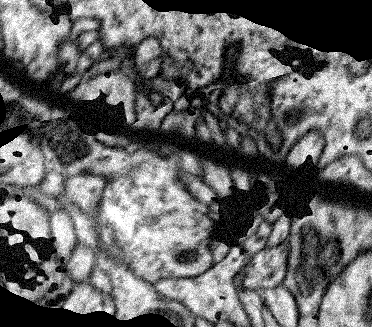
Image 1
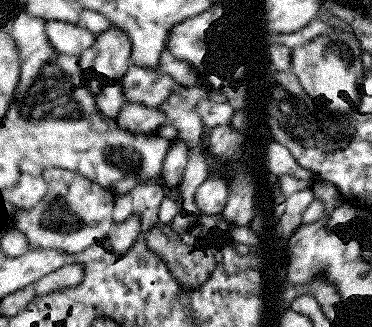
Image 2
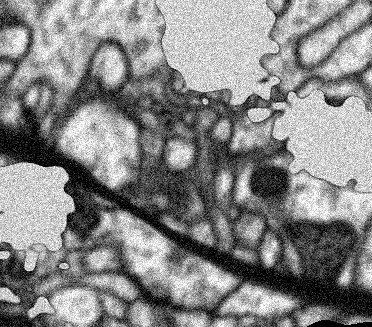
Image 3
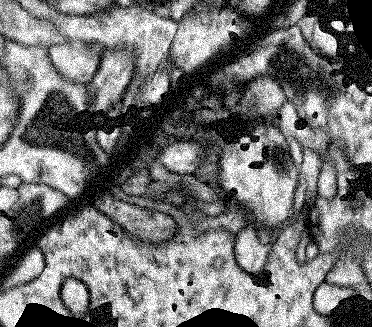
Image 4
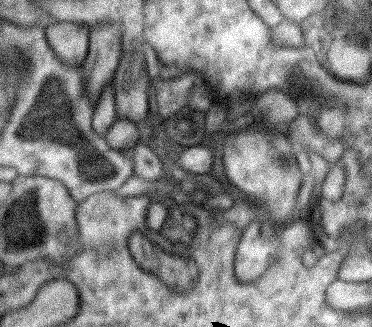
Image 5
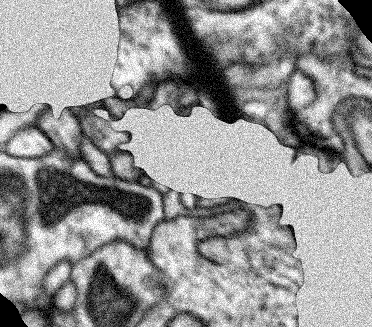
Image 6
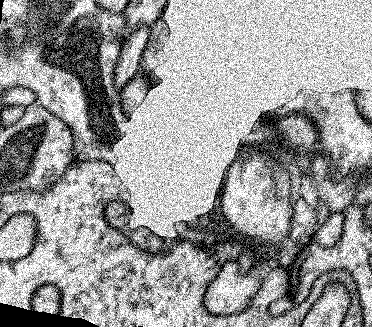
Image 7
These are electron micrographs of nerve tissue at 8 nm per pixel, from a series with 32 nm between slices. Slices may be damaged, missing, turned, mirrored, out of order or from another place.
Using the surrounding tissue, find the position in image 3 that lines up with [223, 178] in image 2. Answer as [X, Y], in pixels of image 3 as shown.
[178, 171]

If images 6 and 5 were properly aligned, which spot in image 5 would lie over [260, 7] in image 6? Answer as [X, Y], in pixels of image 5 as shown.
[352, 87]

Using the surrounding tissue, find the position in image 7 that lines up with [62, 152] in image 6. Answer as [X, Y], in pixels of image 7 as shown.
[119, 23]

